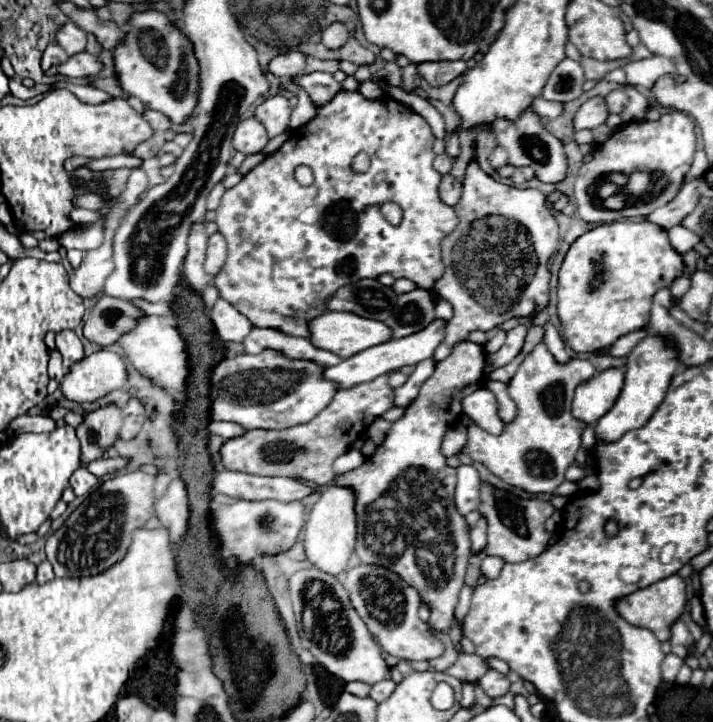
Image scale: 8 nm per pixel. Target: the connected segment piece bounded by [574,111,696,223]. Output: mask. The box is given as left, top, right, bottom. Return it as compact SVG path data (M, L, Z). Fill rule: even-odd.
M666 111L656 121L626 123L622 129L614 131L608 137L608 141L604 141L602 145L598 145L594 149L590 163L584 163L580 167L580 171L576 175L576 183L574 183L574 201L576 201L576 207L578 207L578 217L588 221L588 223L614 223L614 221L620 221L620 219L646 219L654 209L670 203L678 195L678 191L680 191L680 187L682 187L682 183L684 183L684 179L690 171L694 151L696 151L694 123L682 111ZM614 171L620 171L620 173L626 173L626 175L630 175L634 171L648 171L648 173L660 171L668 179L668 187L662 191L662 197L656 197L654 201L650 201L646 205L624 207L620 211L594 207L592 197L588 193L588 187L596 179L600 179L602 175L608 175L608 173L614 173Z

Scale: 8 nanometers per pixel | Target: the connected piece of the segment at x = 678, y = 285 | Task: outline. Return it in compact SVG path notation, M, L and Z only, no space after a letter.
M686 271L680 279L676 279L676 283L672 283L670 293L672 293L672 297L674 297L676 301L680 301L680 297L688 291L688 287L690 287L690 273Z

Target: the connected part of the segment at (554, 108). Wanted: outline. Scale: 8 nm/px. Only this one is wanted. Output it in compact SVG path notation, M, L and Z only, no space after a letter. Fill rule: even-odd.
M542 97L534 99L532 101L532 109L540 115L540 117L546 117L546 119L554 119L562 113L562 105L560 103L554 103L554 101L546 101Z

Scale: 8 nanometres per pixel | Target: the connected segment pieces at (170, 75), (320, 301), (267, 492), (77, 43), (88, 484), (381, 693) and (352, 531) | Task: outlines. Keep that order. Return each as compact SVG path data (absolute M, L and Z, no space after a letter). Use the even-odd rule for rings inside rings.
M134 13L126 41L114 49L114 63L124 93L138 97L146 109L164 113L176 125L188 121L198 103L198 63L192 43L166 19L164 13Z
M340 91L340 95L336 95L330 103L318 107L318 115L292 131L292 135L296 137L290 137L276 153L268 155L260 165L256 165L248 175L242 177L242 181L232 187L232 189L226 189L226 193L222 195L220 199L220 205L216 209L216 225L218 225L218 231L224 235L226 243L228 243L228 257L226 257L226 263L224 267L220 269L220 273L214 277L214 287L220 291L220 297L226 299L230 305L234 305L254 327L260 327L260 329L276 329L284 335L290 335L290 337L304 337L308 339L310 337L310 321L320 317L322 313L326 313L326 305L328 301L334 297L334 293L344 287L344 285L350 285L350 283L356 283L360 279L378 279L380 275L384 273L390 273L394 279L410 279L412 283L416 283L418 287L424 287L424 289L432 289L434 283L442 277L444 273L444 263L442 263L442 257L440 257L440 241L446 237L446 233L452 233L456 223L458 223L458 217L454 213L452 207L444 205L438 197L438 183L440 183L440 173L432 167L432 161L434 161L434 151L432 151L432 143L434 143L434 135L428 127L428 123L416 115L414 111L410 111L406 105L394 101L394 99L380 99L380 101L366 101L358 91L354 93L348 93L348 91ZM360 151L366 151L370 155L370 169L366 173L356 173L352 171L350 167L350 161L360 153ZM298 165L308 165L314 173L314 183L310 187L302 187L298 185L298 181L294 179L294 169ZM386 201L396 201L404 213L402 217L402 223L400 225L390 225L380 207L386 203Z
M220 471L212 481L212 493L224 493L234 499L246 501L302 501L304 497L312 495L314 489L290 477L260 477L238 471Z
M68 21L56 35L56 43L68 53L68 55L76 55L80 51L86 49L86 33L76 27L72 21Z
M80 467L72 473L72 479L70 479L70 485L74 489L76 495L84 495L88 491L92 491L96 485L98 485L98 477L94 473L90 473L86 467Z
M384 679L384 681L376 683L376 685L372 685L372 691L370 691L370 697L372 697L374 701L382 703L384 699L388 699L388 697L390 697L390 693L392 693L394 689L396 689L396 683L394 683L392 679Z
M326 487L320 495L320 501L308 515L304 527L304 551L306 559L320 571L338 575L346 569L348 559L356 545L356 513L354 513L354 495L346 487Z

